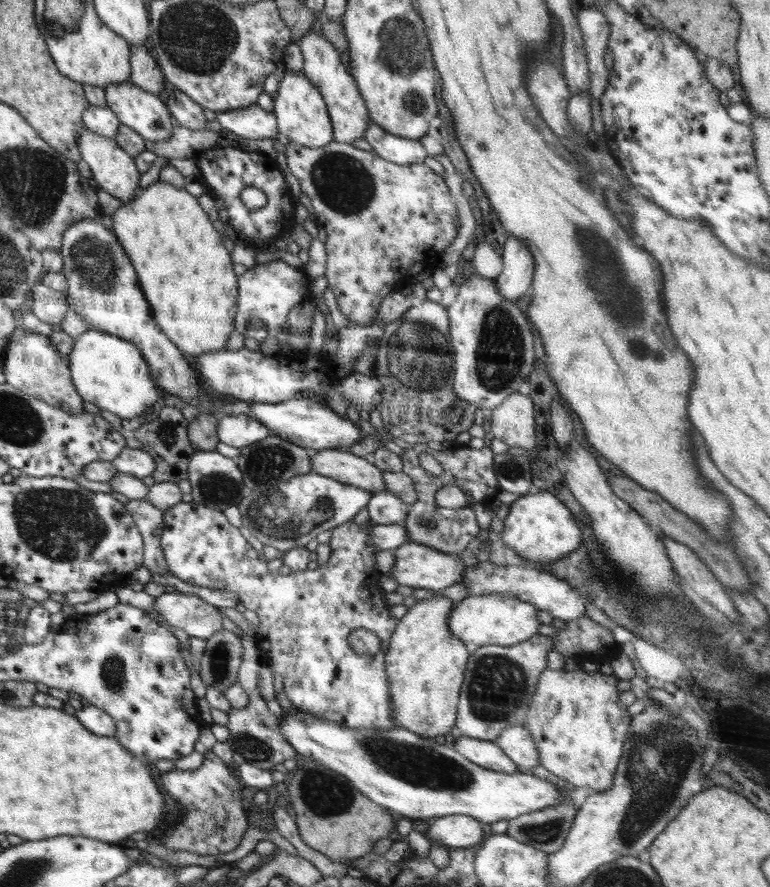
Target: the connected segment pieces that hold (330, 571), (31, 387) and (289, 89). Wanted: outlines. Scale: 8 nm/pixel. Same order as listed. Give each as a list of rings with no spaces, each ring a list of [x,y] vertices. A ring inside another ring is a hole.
[[[180,502],[175,504],[172,508],[165,511],[164,516],[164,532],[162,532],[161,545],[164,551],[164,556],[171,572],[174,576],[177,576],[184,582],[201,586],[204,588],[211,588],[216,590],[227,590],[235,592],[239,596],[239,602],[242,603],[248,610],[254,611],[260,620],[258,624],[258,633],[254,637],[254,642],[258,646],[258,650],[264,655],[264,662],[274,672],[282,677],[284,685],[284,693],[288,697],[288,700],[292,702],[293,706],[298,708],[300,711],[307,712],[308,714],[314,715],[315,717],[347,726],[348,728],[367,728],[372,730],[388,730],[394,727],[393,716],[391,715],[391,699],[390,691],[388,691],[388,674],[385,671],[385,657],[388,652],[388,646],[390,646],[390,638],[394,634],[398,626],[399,620],[396,617],[391,616],[390,608],[391,605],[386,602],[385,591],[379,586],[376,586],[376,580],[379,580],[381,573],[376,567],[375,554],[378,551],[376,546],[369,542],[369,530],[375,523],[371,520],[364,525],[357,525],[352,522],[352,519],[340,526],[332,528],[332,537],[330,539],[330,548],[332,549],[328,562],[324,565],[319,565],[314,570],[306,569],[302,571],[296,571],[294,574],[291,572],[288,575],[282,575],[278,571],[272,572],[266,567],[268,560],[260,559],[260,555],[252,548],[252,545],[246,541],[244,536],[240,533],[240,529],[234,527],[228,519],[224,516],[223,511],[214,511],[211,508],[206,508],[201,504],[191,502]],[[366,582],[370,582],[370,600],[366,600]],[[364,628],[370,630],[376,634],[382,641],[380,650],[374,654],[374,656],[368,656],[368,654],[356,654],[352,648],[348,646],[348,637],[352,631]]]
[[[19,328],[9,339],[9,348],[5,358],[5,382],[21,389],[30,396],[38,397],[56,408],[64,408],[66,413],[82,414],[85,412],[83,399],[72,383],[69,371],[69,359],[59,353],[48,336],[36,334]],[[58,368],[58,378],[56,378]]]
[[[286,70],[279,82],[273,113],[277,118],[277,132],[290,141],[307,148],[326,147],[333,142],[333,126],[320,91],[301,72]]]

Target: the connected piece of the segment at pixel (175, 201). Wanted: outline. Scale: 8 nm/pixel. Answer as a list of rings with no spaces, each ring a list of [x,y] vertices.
[[[157,180],[140,189],[134,201],[121,205],[112,216],[112,231],[129,255],[133,268],[137,269],[138,281],[154,311],[154,320],[162,332],[183,354],[198,356],[211,350],[226,348],[228,336],[235,330],[238,302],[238,280],[233,270],[228,245],[210,218],[200,207],[198,200],[185,188],[176,188]]]

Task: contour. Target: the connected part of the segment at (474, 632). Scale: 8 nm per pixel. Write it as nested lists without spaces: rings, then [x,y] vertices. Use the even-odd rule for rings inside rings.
[[[491,592],[480,596],[468,596],[452,609],[448,629],[456,639],[462,641],[468,653],[487,645],[511,646],[532,639],[538,634],[540,622],[537,612],[540,611],[529,602],[522,602],[503,592]]]

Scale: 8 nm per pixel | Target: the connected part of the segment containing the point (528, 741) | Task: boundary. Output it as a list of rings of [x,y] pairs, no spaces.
[[[523,725],[506,727],[494,741],[516,765],[530,770],[540,766],[534,739]]]

